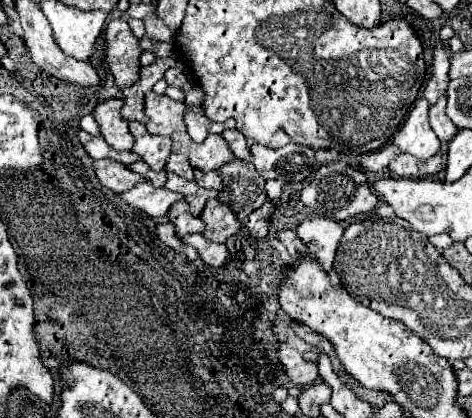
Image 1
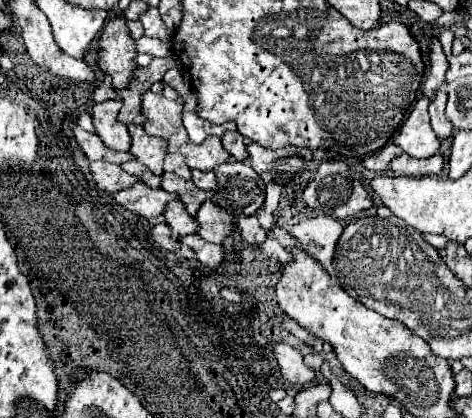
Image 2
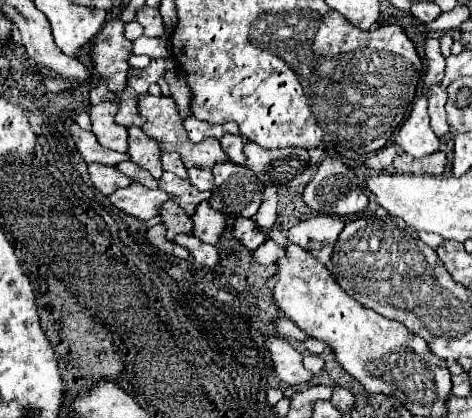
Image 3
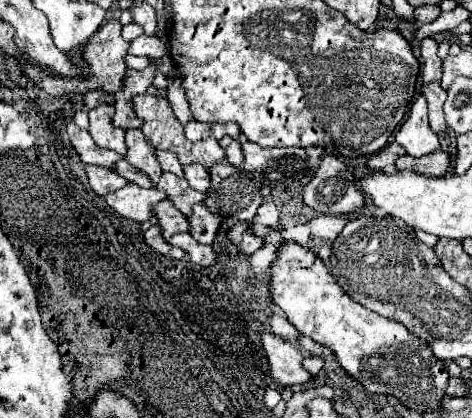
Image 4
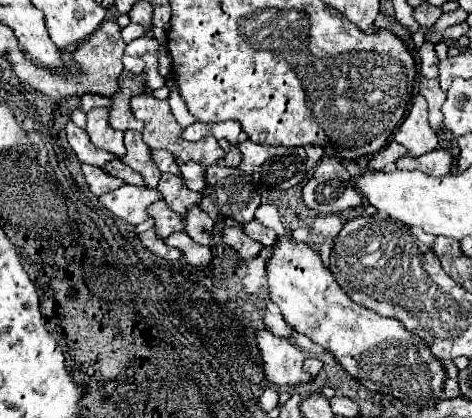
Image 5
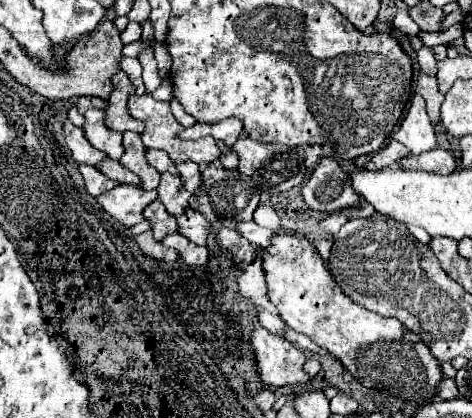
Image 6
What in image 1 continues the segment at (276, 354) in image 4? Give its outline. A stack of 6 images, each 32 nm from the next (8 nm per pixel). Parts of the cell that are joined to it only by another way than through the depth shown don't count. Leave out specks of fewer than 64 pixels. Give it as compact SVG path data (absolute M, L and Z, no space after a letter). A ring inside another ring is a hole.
M288 344L278 346L278 358L280 358L290 382L294 382L298 386L306 386L306 384L312 384L314 380L318 380L318 366L306 362L302 358L302 354L298 350L290 348Z

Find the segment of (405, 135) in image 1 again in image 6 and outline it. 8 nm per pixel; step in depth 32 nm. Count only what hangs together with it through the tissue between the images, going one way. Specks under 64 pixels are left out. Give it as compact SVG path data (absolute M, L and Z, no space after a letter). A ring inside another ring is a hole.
M418 94L412 96L412 104L408 108L408 114L402 120L400 128L396 130L394 138L398 142L402 142L416 156L436 148L434 126L426 114L426 104L424 104L422 96L418 96Z

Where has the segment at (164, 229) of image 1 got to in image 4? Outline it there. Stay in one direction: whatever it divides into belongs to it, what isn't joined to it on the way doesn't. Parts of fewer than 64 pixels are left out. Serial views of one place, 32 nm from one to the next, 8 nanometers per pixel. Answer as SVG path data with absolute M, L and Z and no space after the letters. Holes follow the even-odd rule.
M152 226L150 230L144 232L144 242L146 242L146 246L150 246L154 252L158 252L162 256L170 256L176 260L184 258L184 252L180 252L180 248L166 244L166 240L160 236L160 228L156 228L156 226Z

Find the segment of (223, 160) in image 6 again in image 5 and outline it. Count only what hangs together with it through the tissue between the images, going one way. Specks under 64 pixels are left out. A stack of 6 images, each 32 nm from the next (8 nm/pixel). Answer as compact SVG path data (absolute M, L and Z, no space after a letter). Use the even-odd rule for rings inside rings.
M218 140L218 144L220 144L220 148L224 150L224 158L222 158L224 164L236 168L236 166L240 164L240 152L236 152L236 146L228 144L226 140Z

